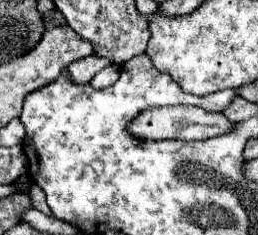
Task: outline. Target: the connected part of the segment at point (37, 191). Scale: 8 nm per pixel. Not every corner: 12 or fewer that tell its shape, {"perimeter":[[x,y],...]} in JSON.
{"perimeter":[[33,183],[29,197],[35,209],[43,209],[45,215],[53,217],[45,203],[45,193]]}

